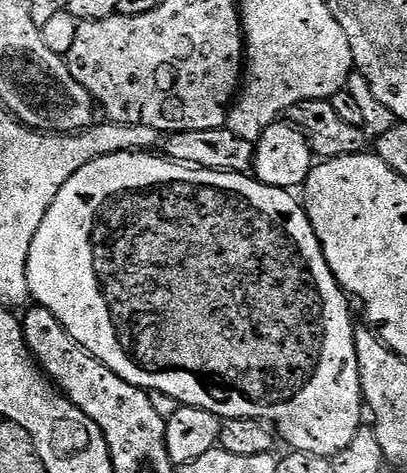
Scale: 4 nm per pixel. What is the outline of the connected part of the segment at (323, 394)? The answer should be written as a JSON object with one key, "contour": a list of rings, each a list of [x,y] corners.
{"contour":[[[122,151],[121,153],[106,155],[100,159],[89,161],[89,165],[77,169],[77,173],[73,173],[73,177],[69,177],[69,181],[65,181],[65,185],[61,185],[61,193],[57,193],[53,205],[49,205],[49,209],[45,213],[45,221],[41,221],[41,229],[37,229],[37,237],[33,237],[33,245],[29,245],[27,280],[29,281],[30,298],[35,299],[34,302],[38,306],[49,309],[49,313],[53,313],[53,317],[57,317],[57,321],[61,321],[63,328],[90,355],[100,359],[109,369],[113,369],[113,373],[121,376],[126,383],[132,383],[134,387],[142,387],[146,392],[160,391],[161,393],[169,393],[169,397],[176,399],[180,405],[200,407],[206,411],[212,411],[219,416],[220,420],[232,419],[233,417],[261,417],[265,421],[275,424],[278,438],[282,442],[284,439],[291,451],[304,451],[305,453],[328,457],[336,456],[339,451],[343,451],[353,441],[354,435],[358,433],[365,419],[365,404],[361,393],[361,381],[357,369],[357,349],[355,348],[356,324],[351,323],[351,307],[347,304],[349,302],[348,296],[333,277],[333,273],[325,261],[323,250],[317,241],[317,233],[313,233],[313,225],[307,220],[304,204],[300,200],[298,203],[291,196],[294,194],[290,190],[282,187],[270,187],[262,183],[260,179],[254,178],[247,173],[238,175],[232,171],[205,171],[202,167],[172,163],[170,159],[156,155],[147,151]]]}

